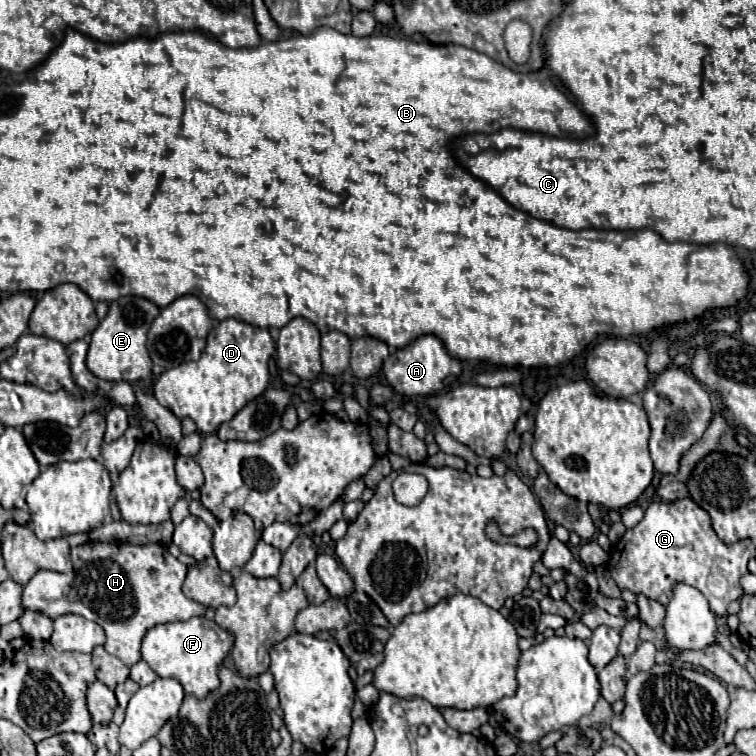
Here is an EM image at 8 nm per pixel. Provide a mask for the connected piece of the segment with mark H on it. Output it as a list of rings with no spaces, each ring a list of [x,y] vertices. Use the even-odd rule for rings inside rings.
[[[85,543],[75,547],[71,557],[73,575],[37,571],[33,579],[23,585],[23,609],[43,613],[51,619],[65,613],[77,613],[85,619],[97,621],[107,633],[103,647],[129,667],[141,659],[141,639],[147,629],[159,623],[187,621],[191,617],[205,615],[205,607],[187,599],[181,591],[187,565],[159,543]]]

